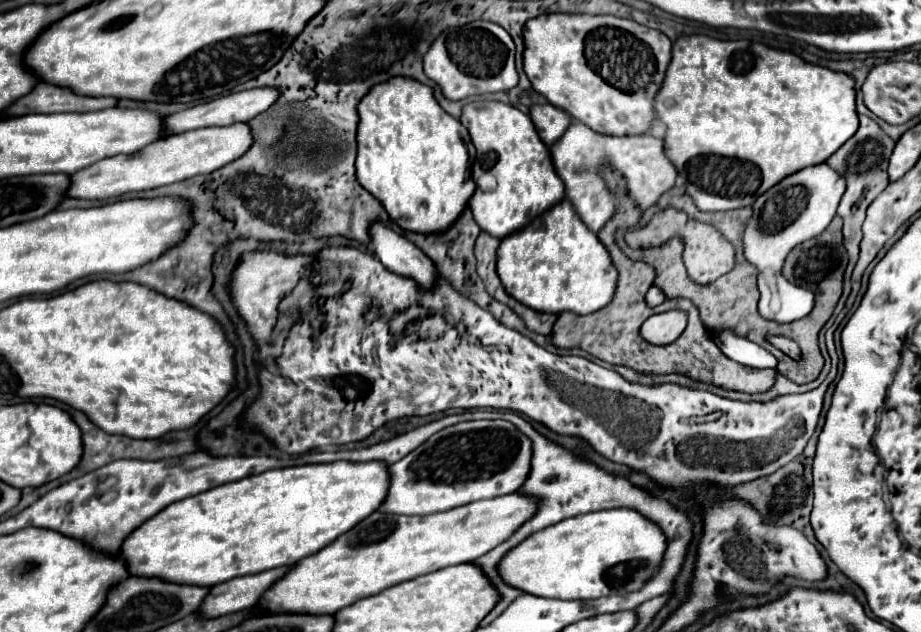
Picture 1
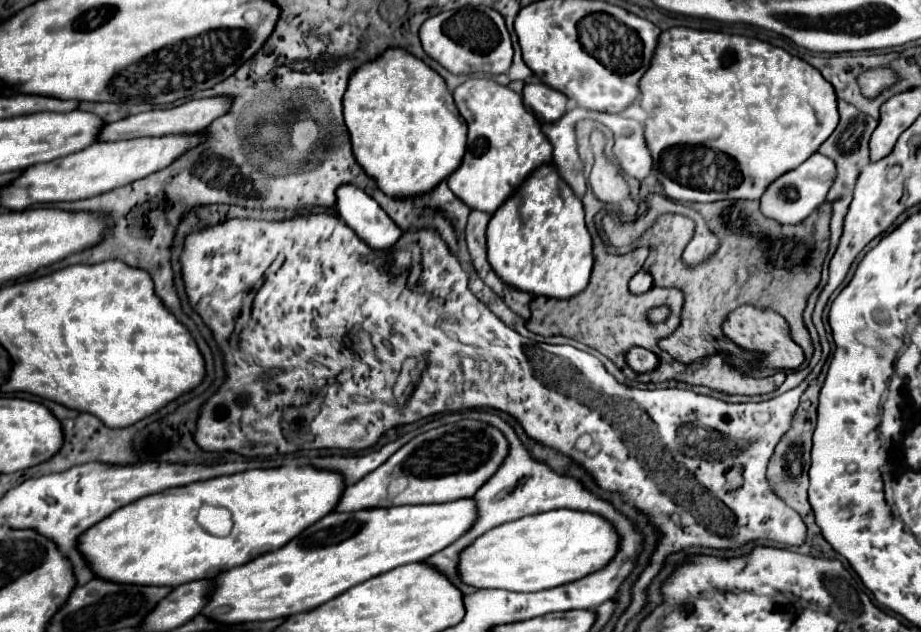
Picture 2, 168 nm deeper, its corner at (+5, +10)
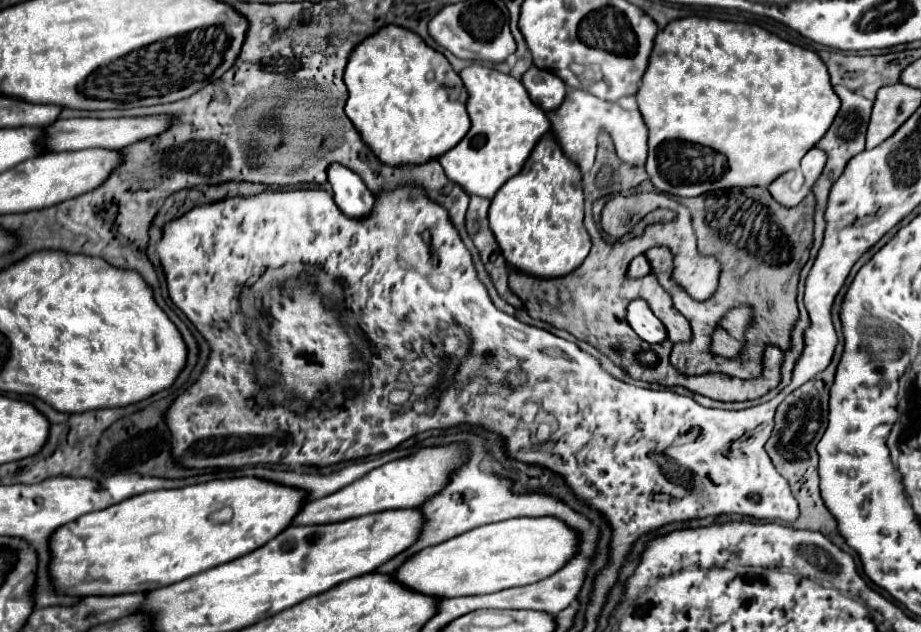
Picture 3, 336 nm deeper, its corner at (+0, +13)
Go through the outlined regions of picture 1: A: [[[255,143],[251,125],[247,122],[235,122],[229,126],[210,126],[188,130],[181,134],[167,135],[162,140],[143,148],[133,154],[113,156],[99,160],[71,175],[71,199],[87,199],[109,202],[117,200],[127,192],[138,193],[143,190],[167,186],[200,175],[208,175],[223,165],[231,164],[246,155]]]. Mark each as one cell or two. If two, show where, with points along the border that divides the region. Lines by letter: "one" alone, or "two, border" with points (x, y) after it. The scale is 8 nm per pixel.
A: one

